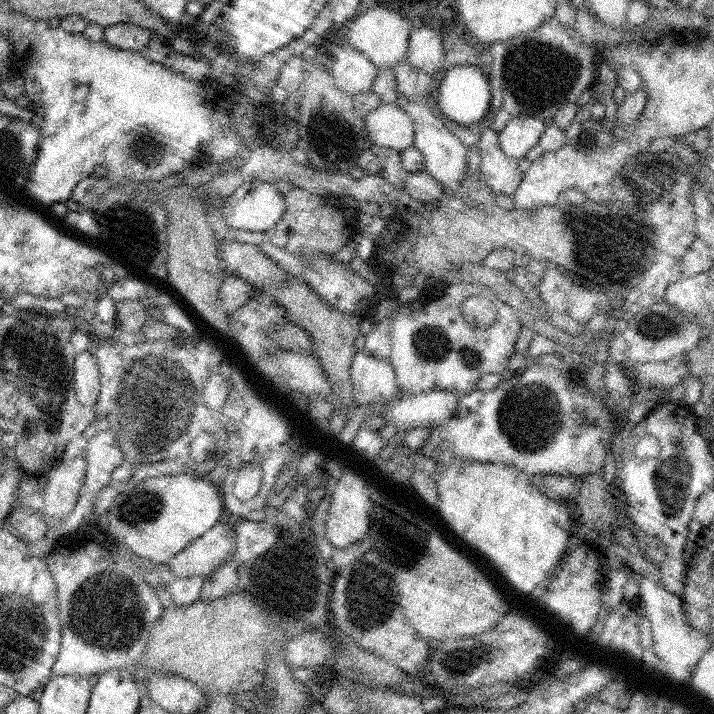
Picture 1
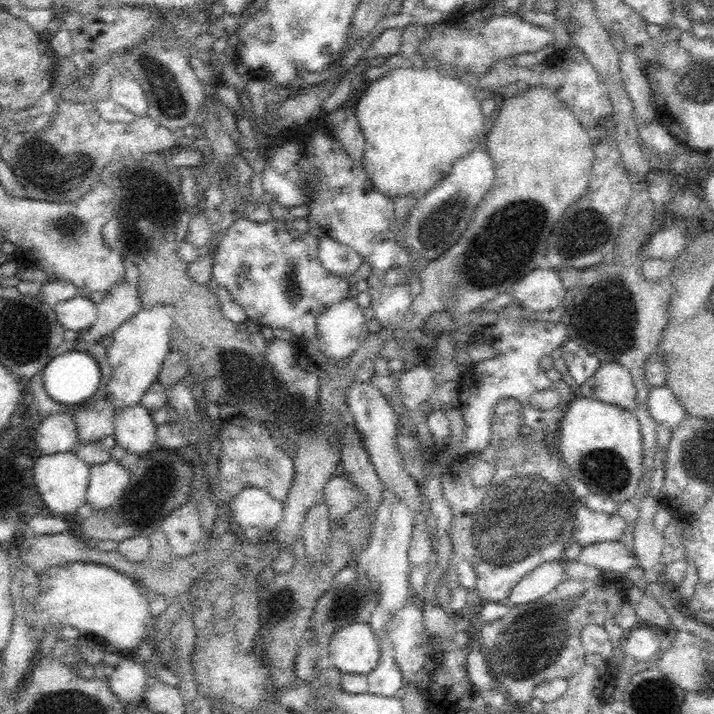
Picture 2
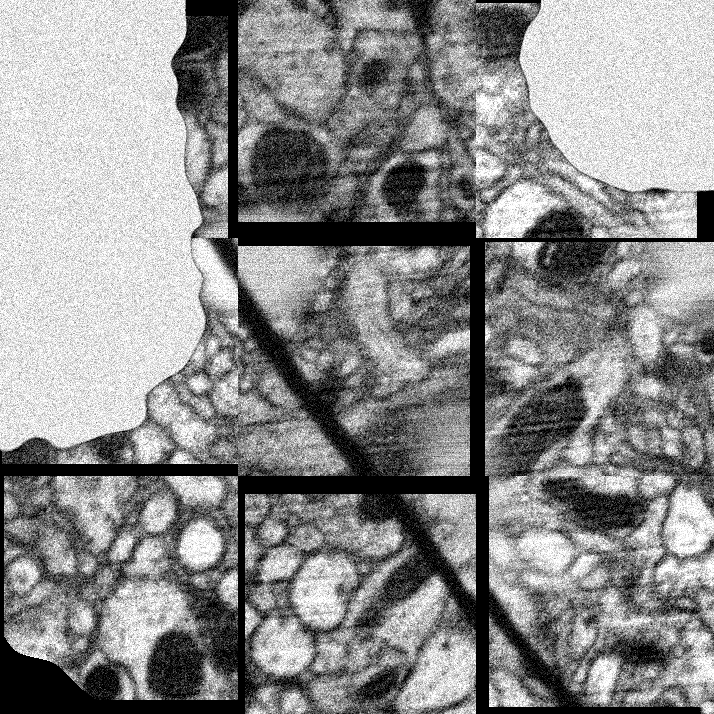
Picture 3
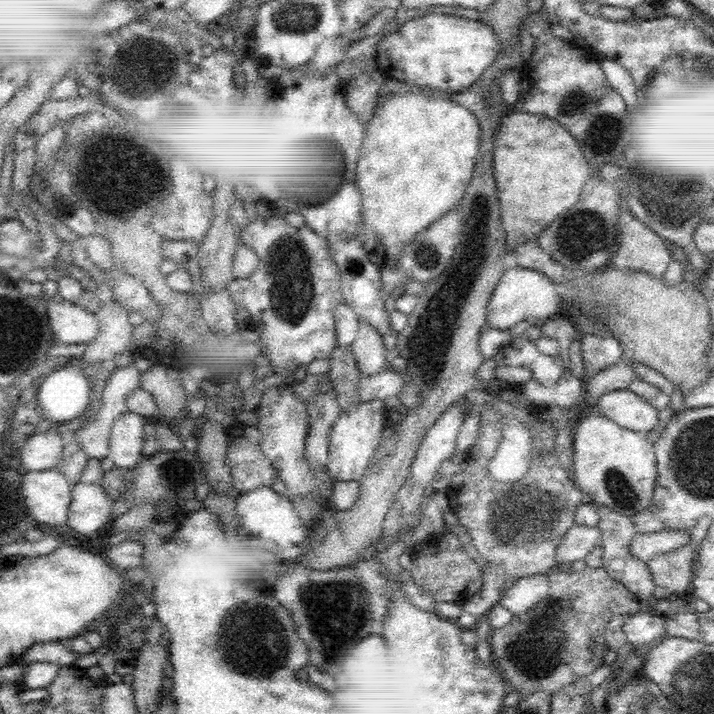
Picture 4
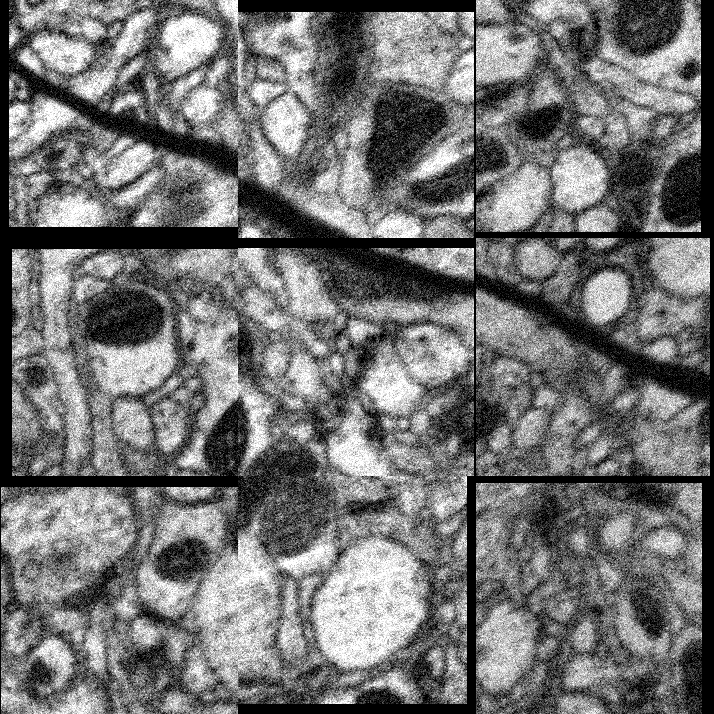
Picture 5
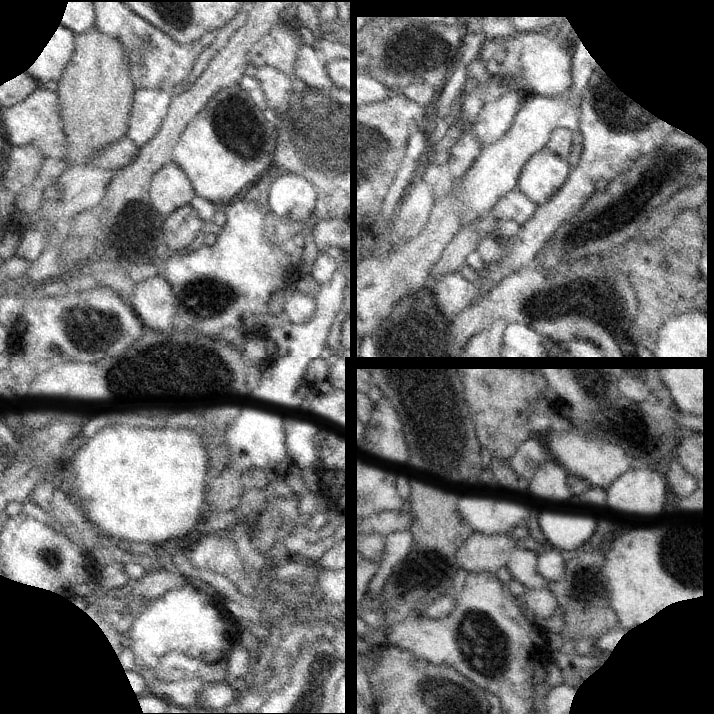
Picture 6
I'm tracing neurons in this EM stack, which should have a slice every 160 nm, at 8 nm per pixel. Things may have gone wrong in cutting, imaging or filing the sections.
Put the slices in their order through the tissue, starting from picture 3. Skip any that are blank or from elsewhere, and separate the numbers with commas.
3, 5, 6, 2, 1, 4

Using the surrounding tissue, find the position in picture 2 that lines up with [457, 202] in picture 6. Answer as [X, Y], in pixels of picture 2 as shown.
[395, 566]

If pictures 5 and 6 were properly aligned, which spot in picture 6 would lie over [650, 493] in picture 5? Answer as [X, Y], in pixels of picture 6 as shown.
[378, 689]

